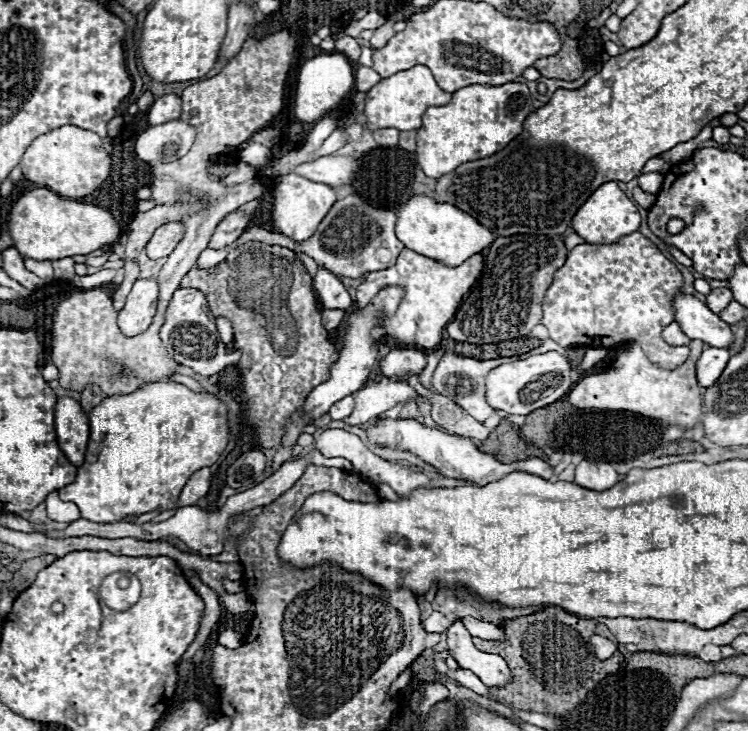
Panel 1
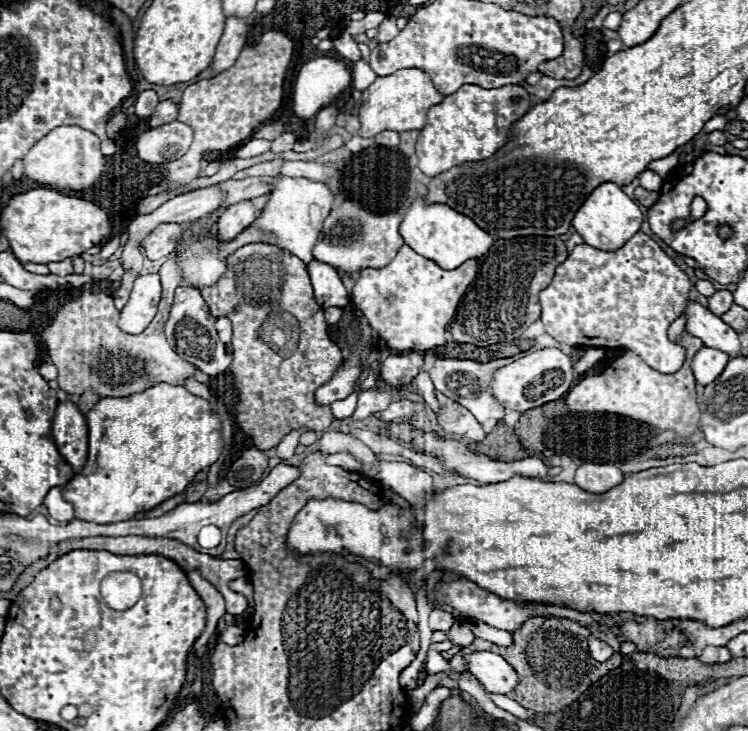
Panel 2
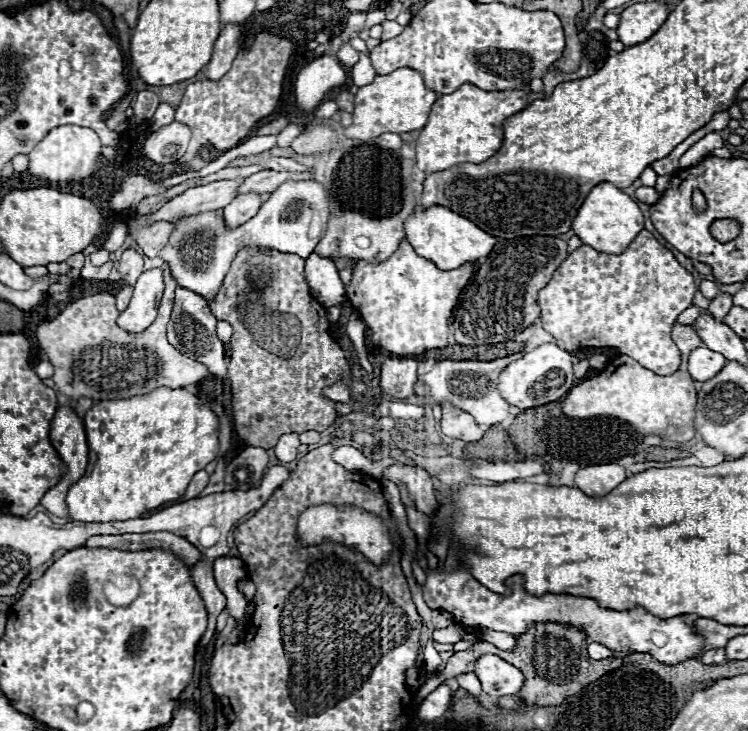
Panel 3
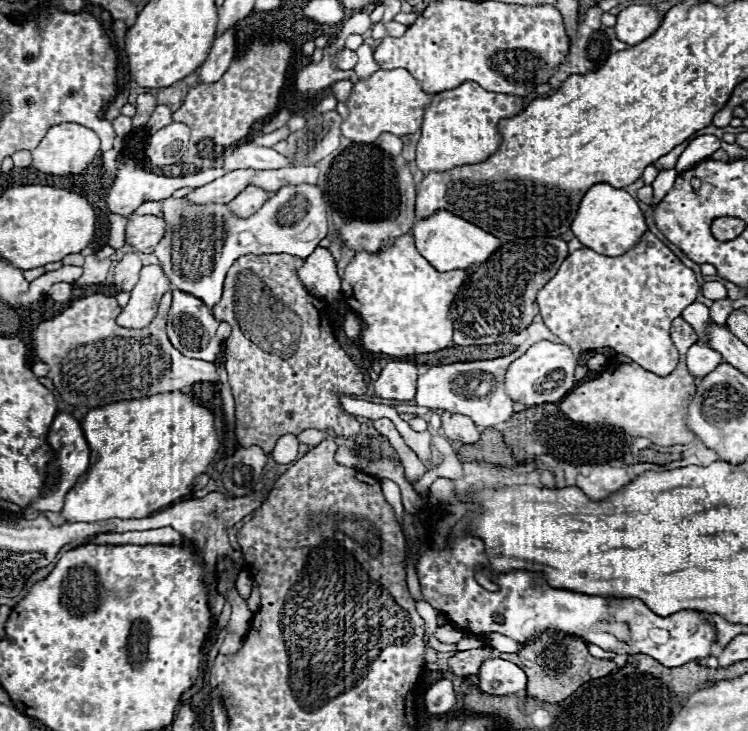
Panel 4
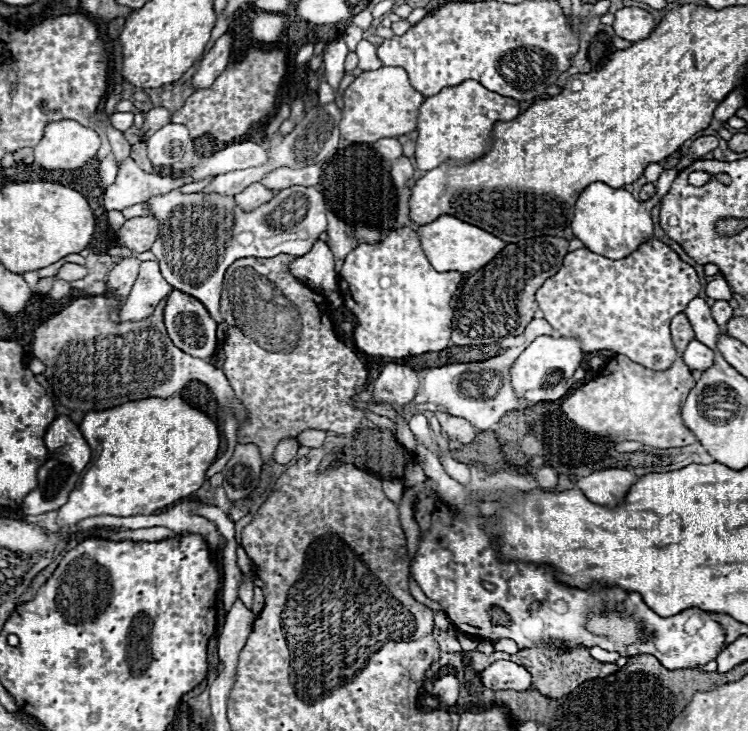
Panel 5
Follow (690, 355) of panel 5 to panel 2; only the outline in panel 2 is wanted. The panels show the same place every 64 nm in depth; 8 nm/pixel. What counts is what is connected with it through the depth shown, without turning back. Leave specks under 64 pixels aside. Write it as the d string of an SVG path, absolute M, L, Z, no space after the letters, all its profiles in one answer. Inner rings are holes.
M706 346L700 348L692 358L692 372L694 372L696 382L702 386L714 382L722 374L726 360L730 360L730 356L720 352L720 350L706 348Z

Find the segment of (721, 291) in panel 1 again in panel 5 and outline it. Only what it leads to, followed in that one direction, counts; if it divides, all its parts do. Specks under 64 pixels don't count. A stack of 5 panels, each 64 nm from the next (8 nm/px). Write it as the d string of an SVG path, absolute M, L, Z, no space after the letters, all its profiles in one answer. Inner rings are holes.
M716 300L716 304L712 306L712 318L716 320L718 326L724 326L730 318L732 318L732 308L728 306L726 300Z

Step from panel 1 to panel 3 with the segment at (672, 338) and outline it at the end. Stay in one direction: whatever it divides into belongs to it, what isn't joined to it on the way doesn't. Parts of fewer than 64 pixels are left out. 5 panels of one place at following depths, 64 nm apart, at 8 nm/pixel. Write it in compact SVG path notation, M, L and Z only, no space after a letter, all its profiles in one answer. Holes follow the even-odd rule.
M692 304L690 308L686 308L686 310L678 316L678 322L680 322L680 324L694 324L694 320L698 320L698 316L702 316L702 312L704 312L704 308Z

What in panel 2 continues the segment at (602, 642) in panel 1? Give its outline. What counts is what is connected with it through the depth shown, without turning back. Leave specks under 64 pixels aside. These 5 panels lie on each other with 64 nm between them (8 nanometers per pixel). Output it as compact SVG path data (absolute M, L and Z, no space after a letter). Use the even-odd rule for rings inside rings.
M592 638L592 640L590 640L588 650L590 650L590 656L592 656L594 660L598 660L598 662L606 662L606 660L614 654L614 650L612 650L606 642L600 642L598 638Z

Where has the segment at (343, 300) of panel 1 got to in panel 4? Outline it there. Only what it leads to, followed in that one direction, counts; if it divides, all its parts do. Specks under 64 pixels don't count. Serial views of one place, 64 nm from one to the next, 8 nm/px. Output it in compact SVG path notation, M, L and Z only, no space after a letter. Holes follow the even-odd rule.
M318 246L298 268L298 278L304 282L308 292L318 298L326 298L330 302L343 297L341 278L328 248Z

